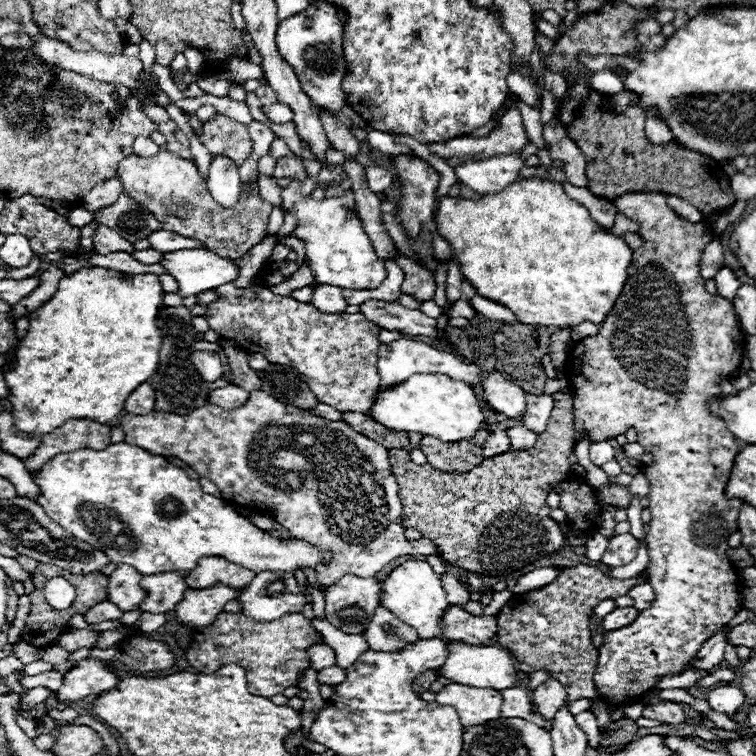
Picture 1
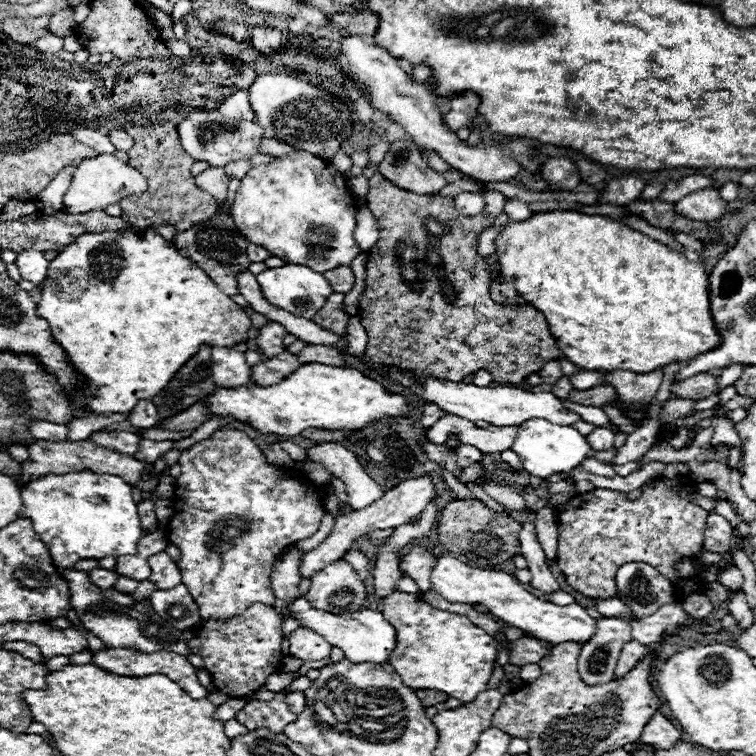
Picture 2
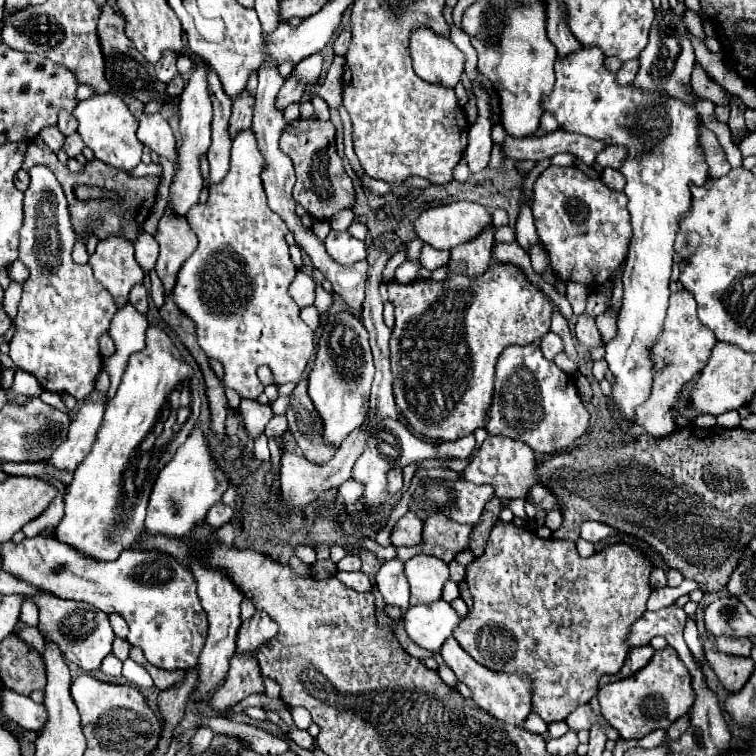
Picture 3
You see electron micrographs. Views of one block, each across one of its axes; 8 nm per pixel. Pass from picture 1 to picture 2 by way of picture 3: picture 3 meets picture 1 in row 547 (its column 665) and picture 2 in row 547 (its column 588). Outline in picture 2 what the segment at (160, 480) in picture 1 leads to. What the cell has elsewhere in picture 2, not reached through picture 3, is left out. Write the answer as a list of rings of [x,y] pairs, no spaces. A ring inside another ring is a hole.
[[[92,470],[70,474],[48,474],[32,480],[20,490],[20,516],[30,518],[34,530],[48,546],[56,566],[70,568],[78,560],[126,556],[138,552],[138,540],[144,536],[138,520],[132,484],[114,474],[96,474]]]

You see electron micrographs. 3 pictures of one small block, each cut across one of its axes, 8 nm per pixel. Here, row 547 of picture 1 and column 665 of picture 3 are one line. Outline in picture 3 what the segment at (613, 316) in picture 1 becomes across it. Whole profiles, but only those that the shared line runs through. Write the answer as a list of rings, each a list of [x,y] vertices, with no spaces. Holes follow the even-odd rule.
[[[672,646],[656,650],[654,658],[630,678],[606,684],[598,692],[600,712],[622,738],[644,738],[656,728],[668,728],[676,718],[690,712],[694,702],[692,678]]]

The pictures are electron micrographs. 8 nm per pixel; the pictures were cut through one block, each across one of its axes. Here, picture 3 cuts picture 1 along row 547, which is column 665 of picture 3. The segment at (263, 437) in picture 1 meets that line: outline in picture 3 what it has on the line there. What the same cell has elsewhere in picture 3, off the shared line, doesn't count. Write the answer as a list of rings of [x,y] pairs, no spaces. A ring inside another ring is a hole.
[[[680,290],[676,294],[670,294],[670,306],[664,322],[662,336],[658,338],[658,344],[654,344],[650,358],[654,360],[654,382],[650,398],[636,408],[634,424],[642,426],[652,436],[666,436],[670,434],[670,408],[678,404],[680,392],[686,382],[690,382],[700,370],[706,366],[710,350],[716,344],[714,332],[710,332],[704,324],[700,324],[696,316],[696,300],[690,296],[690,292]]]

